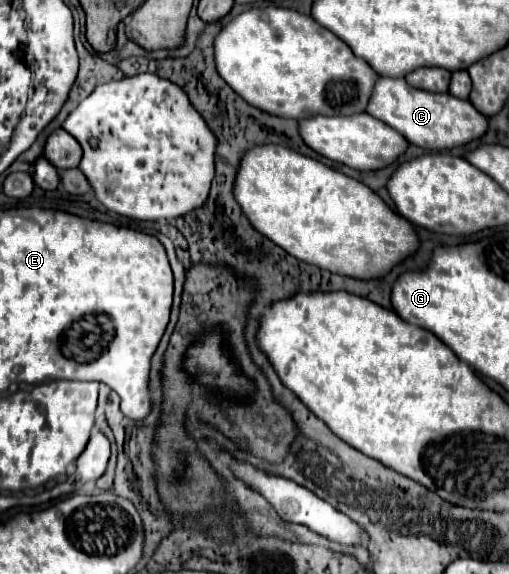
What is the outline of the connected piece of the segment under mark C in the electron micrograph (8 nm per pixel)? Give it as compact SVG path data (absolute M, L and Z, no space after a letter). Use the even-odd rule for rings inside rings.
M383 77L373 85L367 113L399 131L409 143L423 149L451 149L481 137L487 129L485 117L465 99L451 93L431 93L411 87L403 77Z

